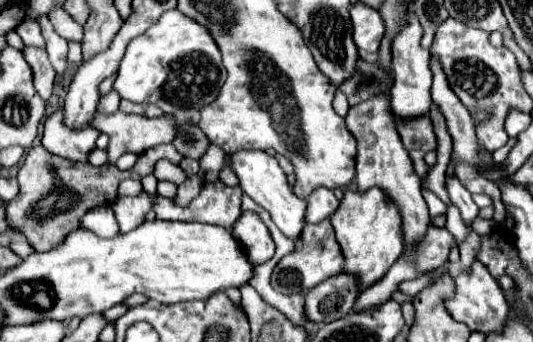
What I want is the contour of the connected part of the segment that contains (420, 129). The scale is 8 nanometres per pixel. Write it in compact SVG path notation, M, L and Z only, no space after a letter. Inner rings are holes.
M395 118L395 124L415 166L415 172L421 176L427 174L427 164L423 162L423 156L429 151L437 150L437 138L431 126L431 118L415 118L415 122L399 122L399 118Z

